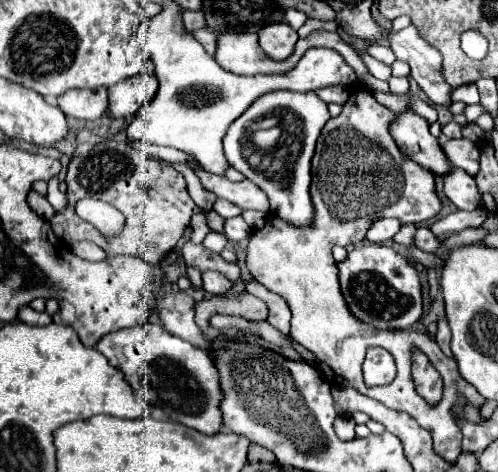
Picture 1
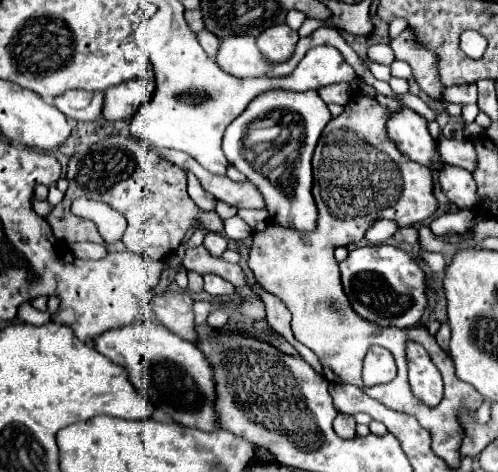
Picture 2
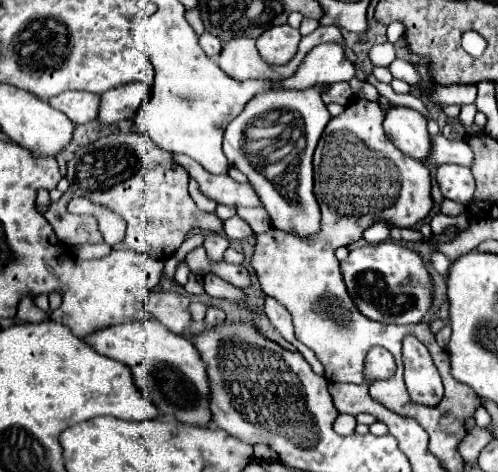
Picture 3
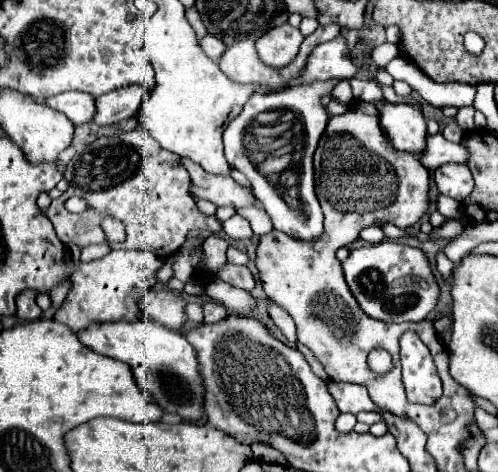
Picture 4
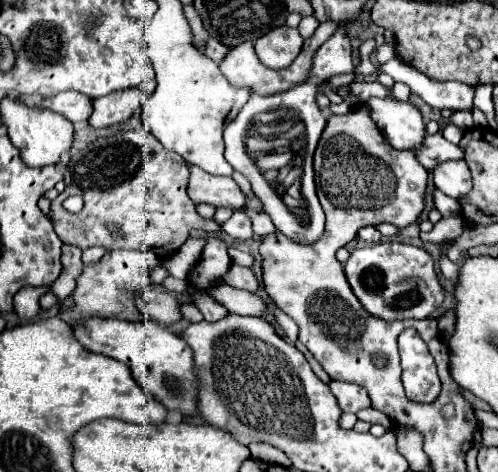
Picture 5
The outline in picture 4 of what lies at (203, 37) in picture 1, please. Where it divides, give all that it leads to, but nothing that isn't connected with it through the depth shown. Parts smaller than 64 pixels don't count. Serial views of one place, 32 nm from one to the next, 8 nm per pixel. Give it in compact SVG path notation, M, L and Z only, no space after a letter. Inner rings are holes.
M210 34L200 40L200 46L212 60L220 60L220 54L224 54L224 48L226 48L220 40L216 40L216 36L210 36Z

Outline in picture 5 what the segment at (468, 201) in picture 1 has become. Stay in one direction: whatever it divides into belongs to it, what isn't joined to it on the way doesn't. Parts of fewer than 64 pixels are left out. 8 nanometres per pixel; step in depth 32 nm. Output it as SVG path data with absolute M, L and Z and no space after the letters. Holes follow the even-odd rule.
M446 160L434 168L434 184L438 190L452 198L462 198L472 188L470 170L464 160Z

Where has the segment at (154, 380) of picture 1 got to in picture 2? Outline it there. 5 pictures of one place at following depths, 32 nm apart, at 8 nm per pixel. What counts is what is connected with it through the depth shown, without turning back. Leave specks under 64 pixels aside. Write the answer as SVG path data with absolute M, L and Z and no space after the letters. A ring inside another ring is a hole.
M144 320L102 332L94 340L94 348L114 364L128 368L134 388L156 410L166 412L184 426L200 430L216 428L212 370L196 344L168 332L168 328L158 322Z

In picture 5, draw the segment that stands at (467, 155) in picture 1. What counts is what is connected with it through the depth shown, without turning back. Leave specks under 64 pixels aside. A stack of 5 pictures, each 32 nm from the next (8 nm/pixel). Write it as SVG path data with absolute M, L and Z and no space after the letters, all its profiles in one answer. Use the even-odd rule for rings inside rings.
M438 132L434 136L424 136L424 142L420 144L420 148L416 148L416 158L426 170L432 170L444 160L464 158L464 152Z

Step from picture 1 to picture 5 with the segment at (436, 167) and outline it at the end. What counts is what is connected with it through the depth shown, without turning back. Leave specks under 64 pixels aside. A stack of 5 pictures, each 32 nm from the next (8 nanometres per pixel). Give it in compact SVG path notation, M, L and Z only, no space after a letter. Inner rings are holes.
M370 98L366 100L372 120L380 126L386 140L398 150L414 150L424 140L424 122L420 110L410 102L398 102L394 98Z

